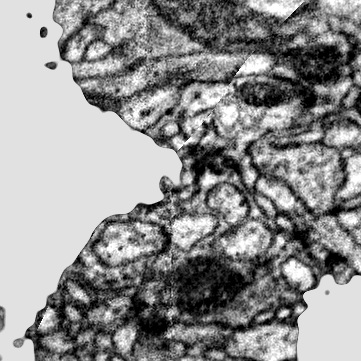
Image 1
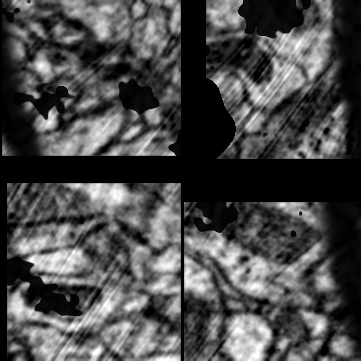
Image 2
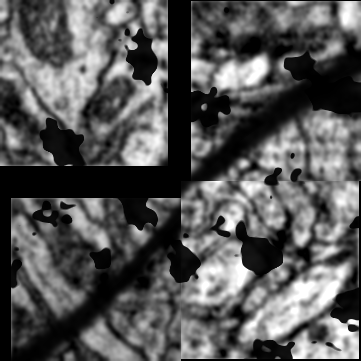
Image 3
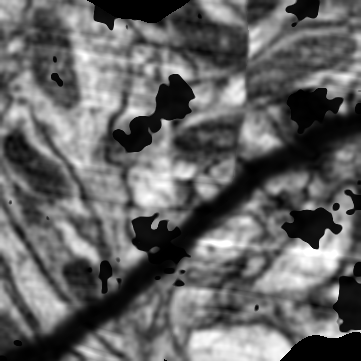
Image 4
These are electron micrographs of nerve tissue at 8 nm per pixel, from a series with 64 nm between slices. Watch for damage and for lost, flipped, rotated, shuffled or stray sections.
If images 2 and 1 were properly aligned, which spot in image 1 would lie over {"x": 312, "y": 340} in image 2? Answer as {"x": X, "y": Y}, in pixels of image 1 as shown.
{"x": 100, "y": 309}

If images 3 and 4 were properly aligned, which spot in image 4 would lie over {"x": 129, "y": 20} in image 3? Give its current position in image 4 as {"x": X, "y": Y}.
{"x": 141, "y": 65}

